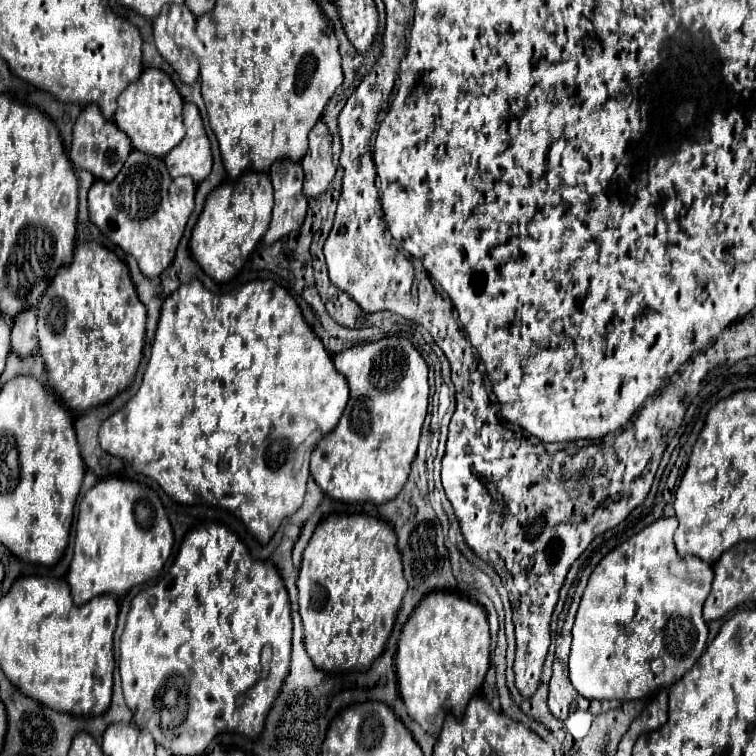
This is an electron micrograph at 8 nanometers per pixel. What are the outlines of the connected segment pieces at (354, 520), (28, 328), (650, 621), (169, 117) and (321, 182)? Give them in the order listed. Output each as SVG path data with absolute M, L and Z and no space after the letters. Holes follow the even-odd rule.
M330 515L314 531L300 565L300 617L304 623L304 645L312 663L326 673L332 671L368 671L382 655L384 645L394 627L396 615L406 593L402 559L396 547L392 525L368 515Z
M32 309L16 315L12 325L12 353L18 357L28 357L38 349L36 337L36 313Z
M662 517L654 521L612 549L592 571L572 627L568 669L574 689L586 699L642 699L660 687L672 685L704 653L708 627L702 617L702 607L710 593L714 573L712 567L702 559L680 557L676 553L672 541L676 527L678 521L674 517ZM656 657L664 661L664 671L660 675L650 671L650 661Z
M144 69L140 79L130 83L118 97L118 109L114 123L130 137L132 147L148 155L166 155L172 151L184 137L182 121L182 97L176 91L172 79L160 69Z
M318 121L308 135L310 149L300 161L304 169L302 191L308 199L320 197L332 183L336 165L332 161L332 135L324 121Z

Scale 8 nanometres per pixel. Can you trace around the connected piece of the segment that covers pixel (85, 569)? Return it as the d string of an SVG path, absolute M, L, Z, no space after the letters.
M100 479L84 495L78 511L74 557L68 569L74 603L84 605L102 593L126 595L134 585L154 579L170 557L172 543L170 521L154 491L126 479Z

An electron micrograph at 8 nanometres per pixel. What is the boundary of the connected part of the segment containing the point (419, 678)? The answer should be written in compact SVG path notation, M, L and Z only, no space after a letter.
M458 593L426 595L406 621L396 653L396 677L408 715L428 733L440 733L448 713L462 717L490 667L488 617L480 603Z

